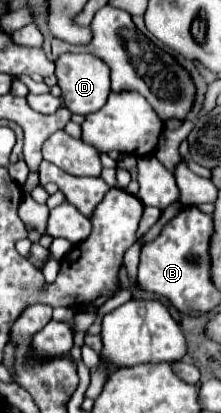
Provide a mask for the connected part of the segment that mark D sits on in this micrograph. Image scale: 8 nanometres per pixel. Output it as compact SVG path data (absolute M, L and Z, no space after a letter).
M63 54L55 62L55 74L59 78L59 88L63 90L63 102L73 114L91 114L105 106L109 96L109 68L99 58L91 54Z

